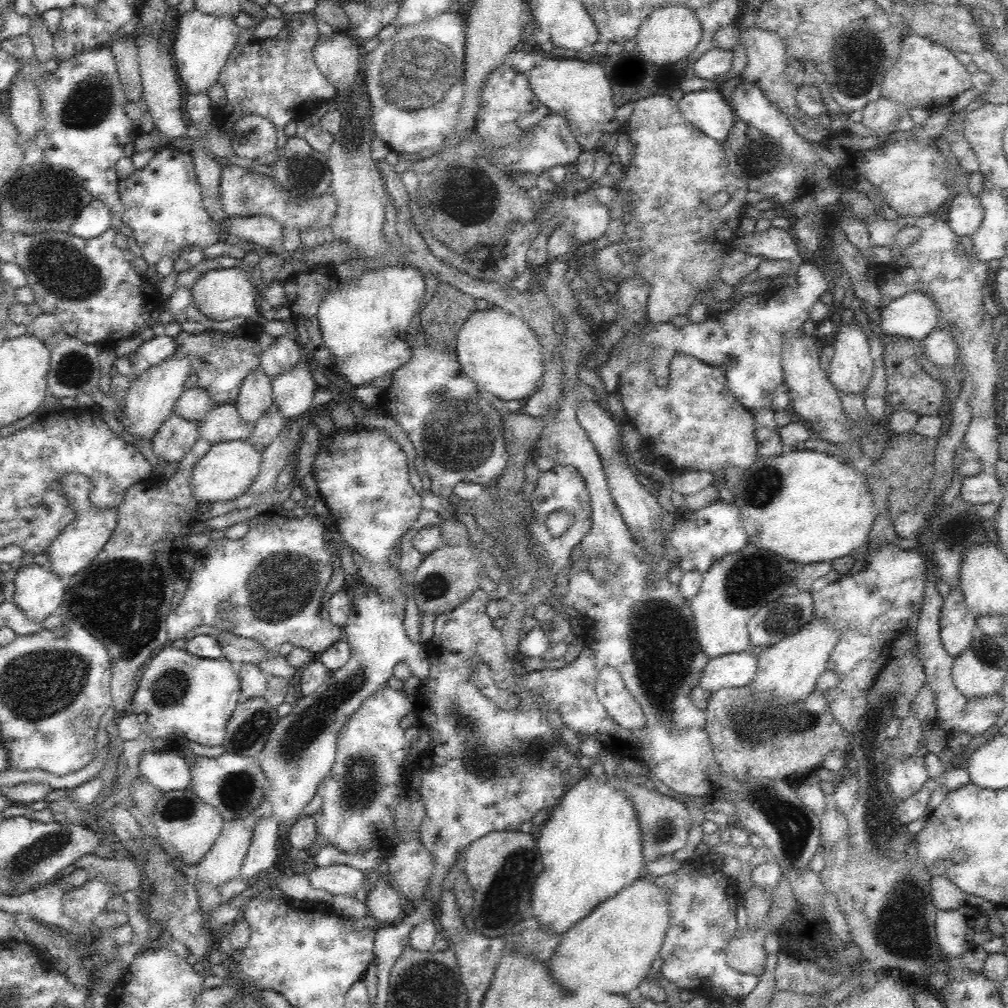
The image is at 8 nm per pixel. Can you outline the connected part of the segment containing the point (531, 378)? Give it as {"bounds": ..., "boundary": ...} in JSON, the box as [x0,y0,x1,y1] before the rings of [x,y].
{"bounds":[457,307,544,400],"boundary":[[[497,307],[496,310],[474,311],[465,320],[457,336],[457,358],[466,375],[476,383],[478,390],[488,390],[502,400],[526,400],[539,386],[543,375],[544,350],[532,329],[524,320]]]}

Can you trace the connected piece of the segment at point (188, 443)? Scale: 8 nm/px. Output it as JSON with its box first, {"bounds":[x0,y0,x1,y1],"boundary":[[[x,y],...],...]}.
{"bounds":[151,412,200,462],"boundary":[[[175,412],[158,428],[151,444],[156,457],[166,462],[180,462],[200,439],[196,422],[180,418]]]}

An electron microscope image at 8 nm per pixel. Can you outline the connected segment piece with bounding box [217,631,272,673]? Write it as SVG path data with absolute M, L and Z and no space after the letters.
M220 631L217 638L222 647L222 658L231 662L236 673L242 668L242 664L257 664L260 659L268 658L272 654L271 650L264 650L257 640L247 639L230 631Z

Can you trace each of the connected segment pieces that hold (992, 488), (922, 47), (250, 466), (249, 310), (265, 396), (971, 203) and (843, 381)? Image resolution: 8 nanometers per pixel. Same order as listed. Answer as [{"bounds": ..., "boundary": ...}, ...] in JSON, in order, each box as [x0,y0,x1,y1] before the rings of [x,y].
[{"bounds":[960,466,1001,505],"boundary":[[[984,466],[976,476],[968,476],[962,480],[960,497],[968,505],[988,504],[992,502],[992,496],[1001,489],[995,467]]]},{"bounds":[881,32,973,112],"boundary":[[[910,32],[902,40],[899,60],[885,74],[881,96],[900,103],[903,111],[920,107],[932,112],[951,107],[956,98],[973,89],[971,76],[966,66],[944,45]]]},{"bounds":[190,440,261,502],"boundary":[[[231,440],[213,444],[194,465],[190,488],[192,496],[200,502],[225,501],[242,496],[259,471],[261,453],[247,440]]]},{"bounds":[191,267,258,322],"boundary":[[[235,267],[210,269],[206,273],[202,273],[193,284],[191,305],[216,322],[230,320],[236,316],[248,316],[249,318],[258,313],[254,305],[256,294],[252,287],[255,281],[250,280],[250,276],[244,270]]]},{"bounds":[235,368,272,426],"boundary":[[[259,368],[243,380],[235,405],[240,418],[248,426],[256,424],[272,406],[271,380]]]},{"bounds":[944,192,984,237],"boundary":[[[968,192],[953,196],[949,211],[944,212],[952,231],[959,237],[972,237],[984,221],[984,210],[980,197]]]},{"bounds":[827,322,873,397],"boundary":[[[843,322],[836,329],[834,356],[827,368],[829,381],[848,397],[863,394],[872,378],[873,359],[868,345],[868,326]]]}]

